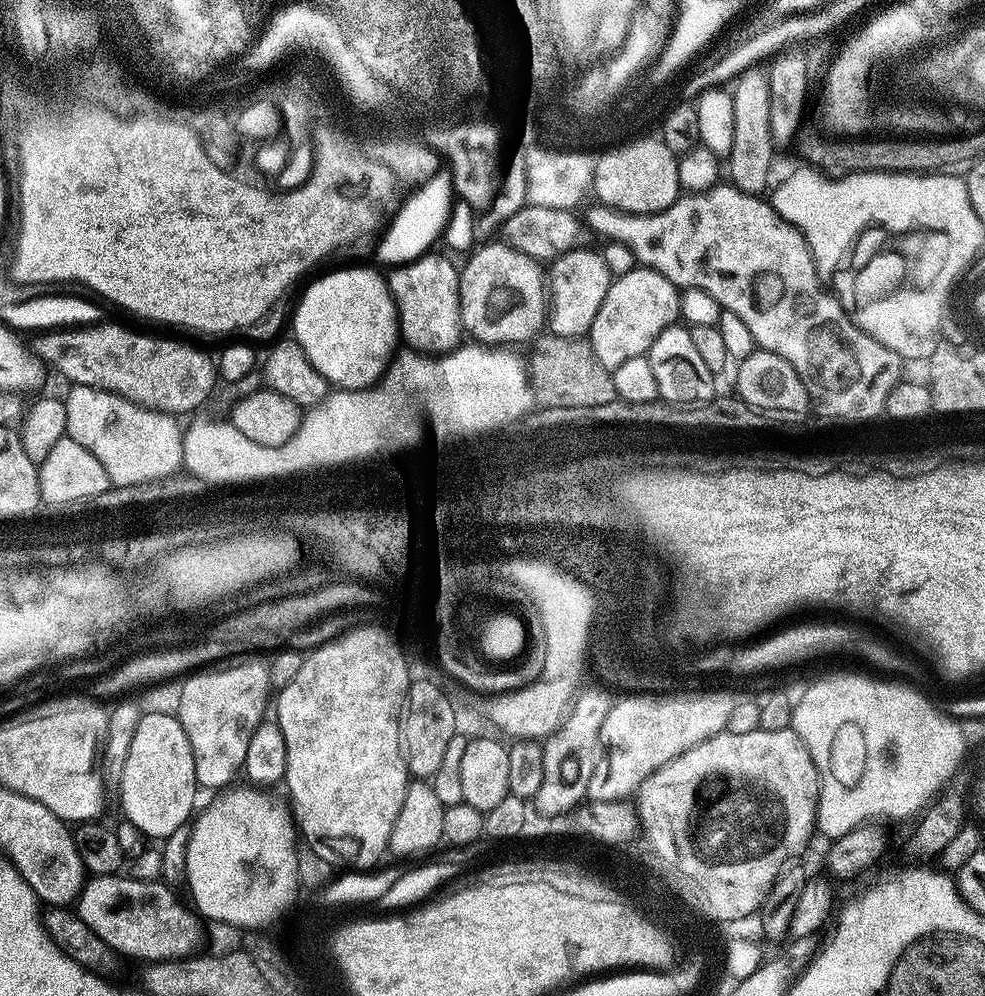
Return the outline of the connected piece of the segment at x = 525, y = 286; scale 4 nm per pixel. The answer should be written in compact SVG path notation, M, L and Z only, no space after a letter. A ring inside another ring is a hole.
M495 242L485 243L483 246L477 247L475 251L467 257L468 261L465 262L464 268L459 269L460 274L460 306L462 309L462 324L465 329L468 328L473 332L475 339L484 346L516 346L512 344L520 344L523 340L529 340L529 342L535 341L537 337L541 335L542 329L546 324L546 313L550 308L550 284L546 279L546 272L540 269L540 264L534 257L528 256L527 251L520 251L507 242L501 242L501 244L494 244Z

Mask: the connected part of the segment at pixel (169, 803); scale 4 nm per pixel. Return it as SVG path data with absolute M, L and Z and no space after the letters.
M170 714L141 715L134 730L134 738L130 742L130 754L126 754L126 766L122 770L122 782L118 793L120 804L124 807L123 819L134 822L134 826L138 826L138 830L142 830L149 838L172 836L184 823L185 827L193 819L194 809L197 807L196 792L198 793L198 785L190 740L186 738L186 732L182 730L179 720Z

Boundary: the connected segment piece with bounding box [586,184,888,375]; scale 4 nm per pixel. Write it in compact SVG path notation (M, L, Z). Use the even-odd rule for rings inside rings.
M720 184L705 193L681 195L662 212L632 215L618 212L615 208L595 207L586 216L587 225L593 233L601 232L610 236L611 241L626 245L643 267L653 268L677 288L705 291L710 298L718 301L723 311L738 314L738 318L746 322L750 334L754 334L757 349L786 358L799 375L802 375L804 360L816 360L814 352L808 348L808 338L814 328L830 326L830 330L834 334L842 334L846 342L860 342L864 348L854 348L856 352L885 352L888 349L854 322L845 305L843 308L830 293L820 289L822 280L816 275L814 258L804 236L793 224L787 224L771 203L759 195Z

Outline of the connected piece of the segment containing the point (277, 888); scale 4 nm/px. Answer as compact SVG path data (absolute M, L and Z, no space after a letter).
M260 786L236 787L213 795L216 797L204 809L201 807L191 821L192 833L184 848L184 876L188 879L191 903L205 921L217 920L232 928L264 928L283 917L291 890L302 886L296 848L298 829L291 807L285 801L283 804L278 797L271 796L268 793L271 791Z

